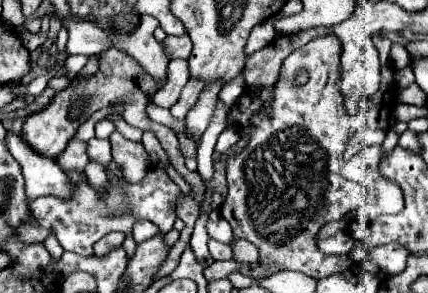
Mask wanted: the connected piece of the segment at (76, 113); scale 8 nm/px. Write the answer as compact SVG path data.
M111 46L111 50L105 50L99 56L99 70L93 76L77 76L69 84L69 88L59 90L43 110L27 116L27 120L23 124L23 138L27 142L31 142L31 146L35 150L39 150L41 154L55 158L59 152L63 152L63 148L73 138L73 134L77 132L81 122L85 122L93 112L109 106L111 102L123 100L125 102L123 120L135 128L141 128L143 132L151 130L159 138L165 152L169 152L169 160L177 168L177 172L183 174L183 178L192 186L195 193L203 193L203 180L198 172L187 170L185 156L181 154L179 140L173 134L173 130L163 124L157 124L145 116L145 106L155 96L157 90L159 90L159 82L155 82L155 78L147 78L147 74L143 74L143 68L139 66L139 62L135 62L135 58L127 58L127 54L123 54L123 50L115 50L115 46Z

